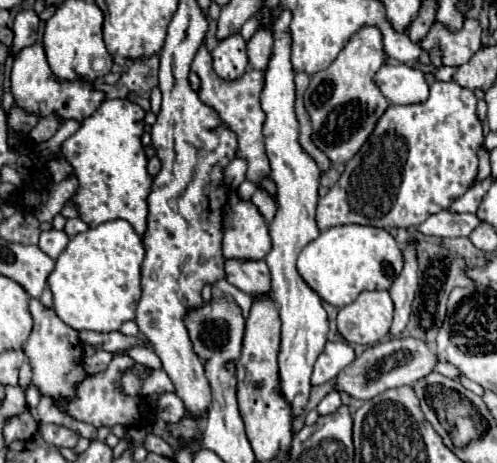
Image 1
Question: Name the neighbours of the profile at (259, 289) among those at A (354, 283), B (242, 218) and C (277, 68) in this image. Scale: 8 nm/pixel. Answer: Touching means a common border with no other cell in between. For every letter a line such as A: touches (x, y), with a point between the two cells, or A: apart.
A: apart
B: touches (243, 260)
C: touches (270, 275)

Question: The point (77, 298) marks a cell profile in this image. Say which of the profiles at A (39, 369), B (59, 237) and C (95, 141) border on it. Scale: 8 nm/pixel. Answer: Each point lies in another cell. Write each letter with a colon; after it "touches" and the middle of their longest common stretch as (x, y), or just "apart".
A: touches (64, 321)
B: touches (63, 250)
C: touches (122, 220)

